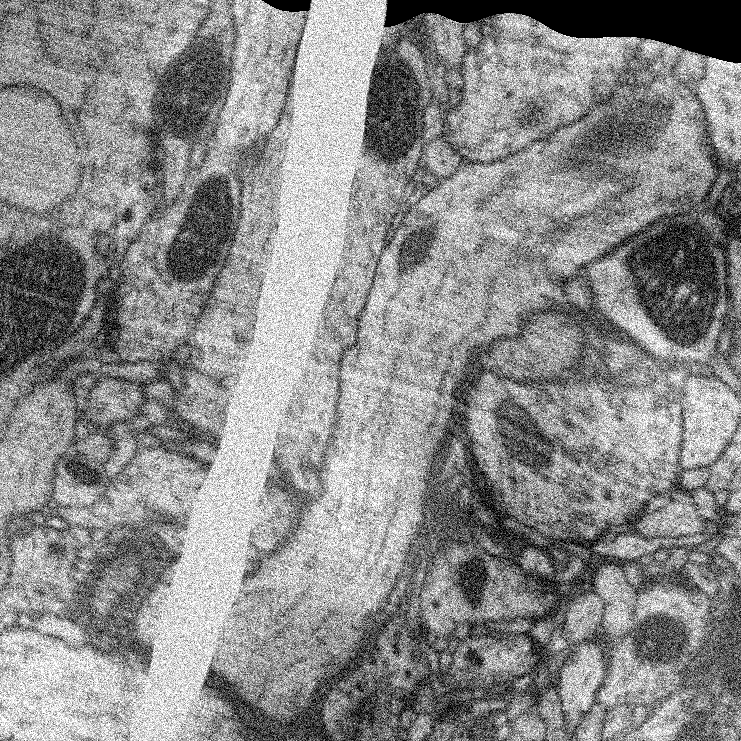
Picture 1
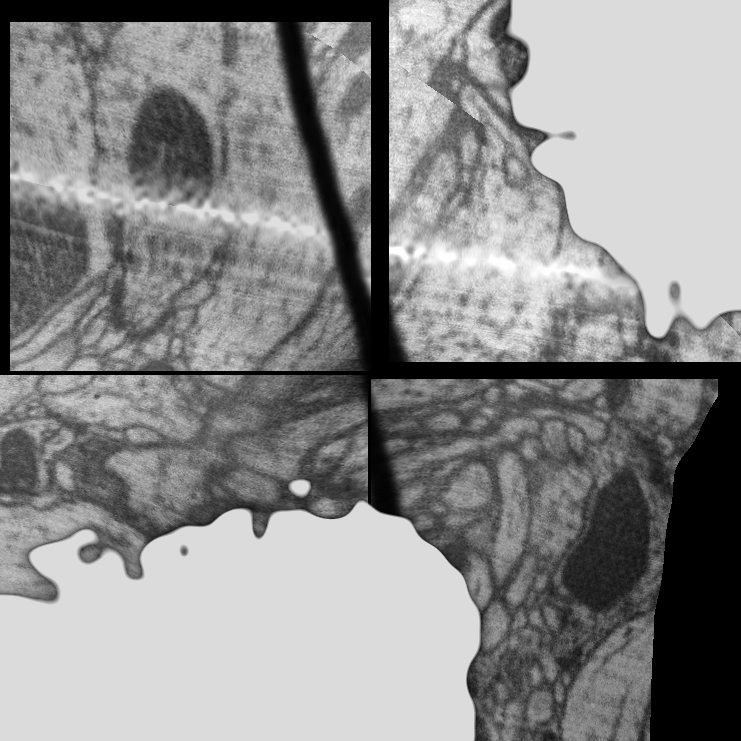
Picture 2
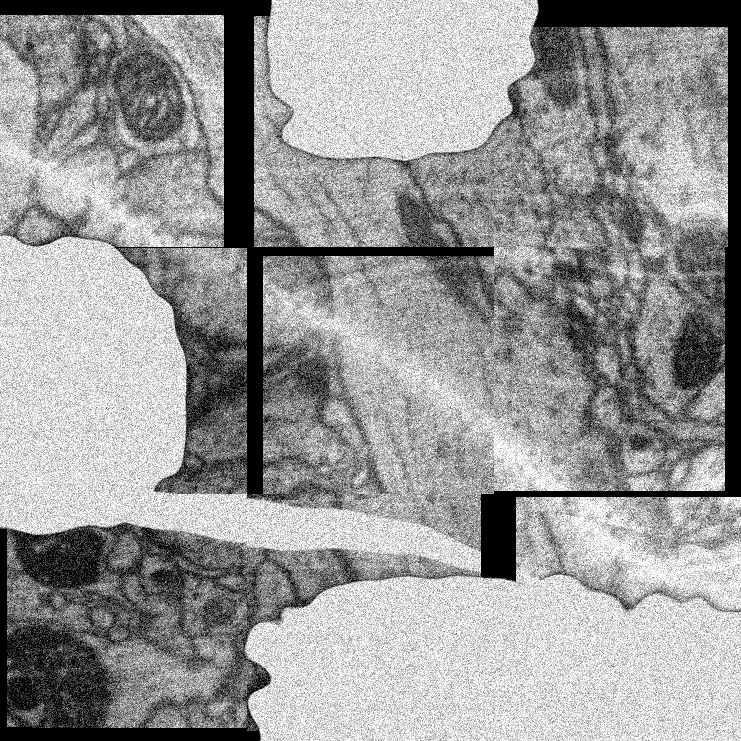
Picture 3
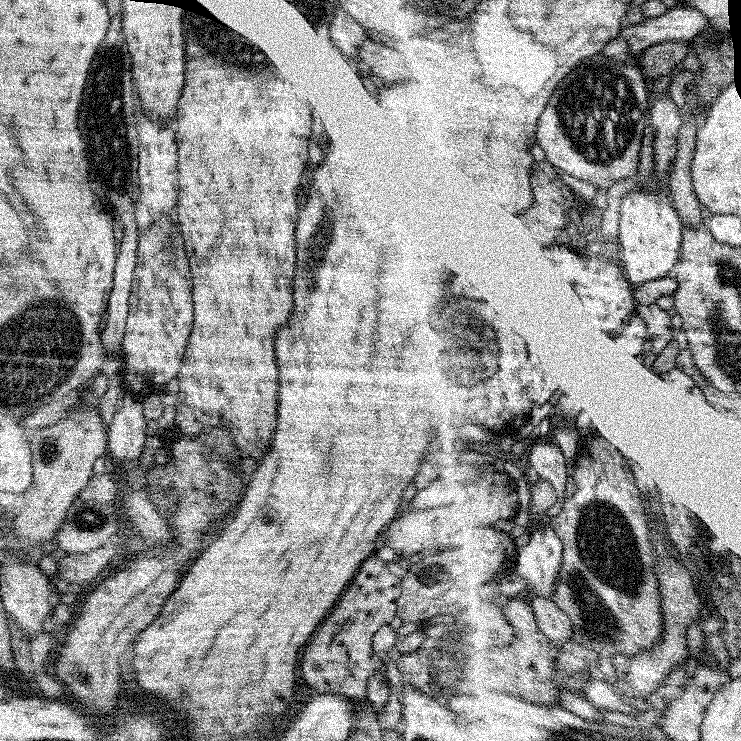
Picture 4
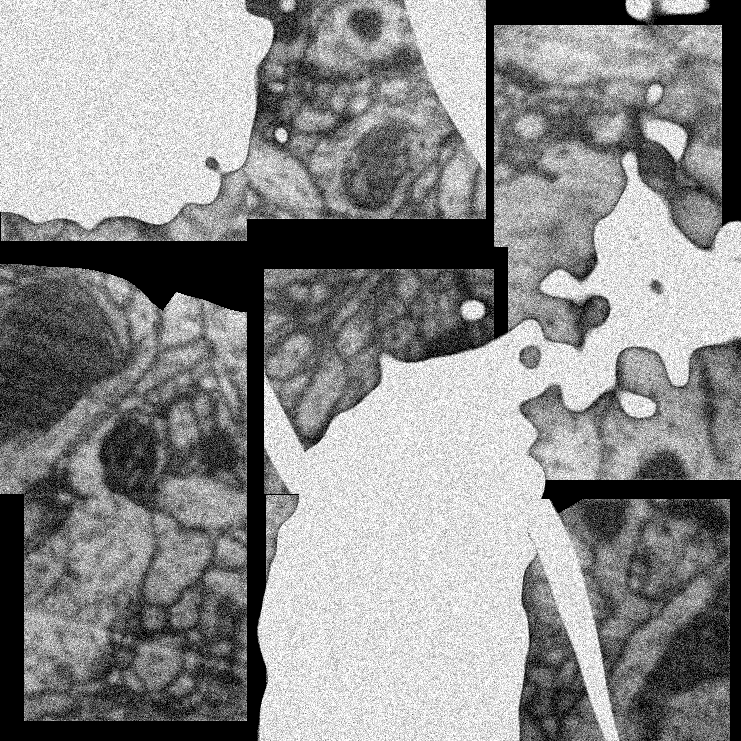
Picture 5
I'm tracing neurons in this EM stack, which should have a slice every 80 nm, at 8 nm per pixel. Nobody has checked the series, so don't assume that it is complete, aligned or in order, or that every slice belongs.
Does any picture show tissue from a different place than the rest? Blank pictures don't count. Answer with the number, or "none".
none

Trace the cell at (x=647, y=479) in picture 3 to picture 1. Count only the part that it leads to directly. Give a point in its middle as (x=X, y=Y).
(x=168, y=486)

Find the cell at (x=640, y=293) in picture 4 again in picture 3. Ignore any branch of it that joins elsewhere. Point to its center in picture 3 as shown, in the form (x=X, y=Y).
(x=33, y=229)

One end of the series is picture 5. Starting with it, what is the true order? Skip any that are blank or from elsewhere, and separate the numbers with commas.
5, 2, 1, 4, 3

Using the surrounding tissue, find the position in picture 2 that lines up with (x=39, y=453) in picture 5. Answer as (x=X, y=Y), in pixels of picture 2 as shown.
(x=438, y=29)

